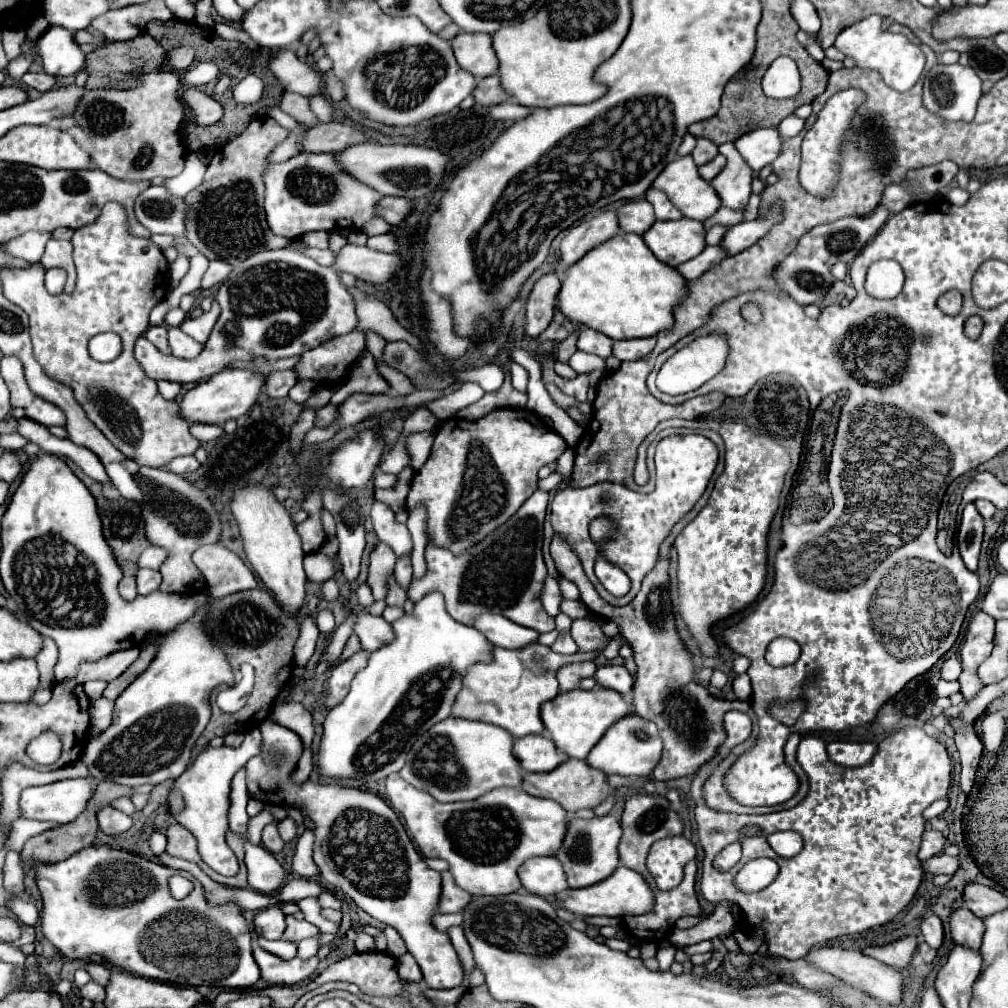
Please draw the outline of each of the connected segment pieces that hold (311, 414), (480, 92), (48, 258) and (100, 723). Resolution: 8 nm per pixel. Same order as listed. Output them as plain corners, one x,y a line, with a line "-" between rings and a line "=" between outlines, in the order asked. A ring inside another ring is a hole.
303,409
299,420
292,426
288,441
293,452
301,448
306,433
315,426
316,409
=
498,75
480,79
478,81
478,87
474,91
474,97
476,97
476,103
486,105
486,107
492,107
492,105
504,103
504,101
510,101
510,95
502,89
=
50,239
46,243
46,251
42,255
44,267
62,267
68,271
68,281
64,287
64,293
72,293
76,283
76,269
72,261
72,243
70,241
54,241
=
100,697
98,701
92,703
90,707
90,719
92,719
92,725
96,725
98,729
106,729
110,723
112,723
112,709
114,709
114,703

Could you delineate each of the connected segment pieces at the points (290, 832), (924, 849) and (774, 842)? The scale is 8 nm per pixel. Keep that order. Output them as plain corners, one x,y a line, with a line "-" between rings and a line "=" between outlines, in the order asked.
286,817
278,823
278,831
280,831
280,837
284,839
284,843
288,843
296,837
296,823
290,817
=
934,829
924,831
924,835
922,835
922,845
920,845
920,853
918,853
918,857
920,857
922,861
926,861
926,859
930,859
930,857
938,855
938,853
942,851
944,843
946,843
946,839
944,839
944,835
942,835
940,831
934,831
=
793,831
777,832
768,836
768,842
774,851
783,857
790,858
798,854
803,847
802,837

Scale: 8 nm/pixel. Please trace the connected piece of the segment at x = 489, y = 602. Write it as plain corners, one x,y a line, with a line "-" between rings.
536,489
534,495
518,509
518,513
508,519
508,523
500,525
500,529
496,529
482,543
474,545
472,549
468,549
466,553
462,553
460,557
454,557
446,549
428,545
426,547
426,565
428,565
428,571
426,571
426,575
422,579
414,579
410,583
410,589
408,589
410,601
416,603
426,593
440,591
444,595
446,611
458,623
472,625
472,621
478,615
482,615
482,613
500,613
504,617
510,617
510,621
514,621
514,623
518,623
522,627
536,629
540,633
552,631
554,629
554,617
550,617
544,611
542,601
540,601
540,593
542,593
544,579
546,579
546,565
544,565
544,559
542,559
542,525
544,525
544,517
546,517
546,505
548,505
548,491

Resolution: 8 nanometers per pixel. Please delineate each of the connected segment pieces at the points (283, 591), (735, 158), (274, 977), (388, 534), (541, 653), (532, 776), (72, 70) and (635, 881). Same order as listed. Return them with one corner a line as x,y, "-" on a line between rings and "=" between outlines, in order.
248,485
246,489
238,489
238,493
234,493
230,511
240,527
244,553
254,571
258,573
260,581
272,591
274,599
282,605
282,609
286,609
288,613
296,615
298,621
302,621
300,605
306,599
306,573
302,567
304,551
290,513
264,485
=
734,143
720,145
720,153
728,159
726,167
712,179
716,193
722,199
722,205
730,209
742,209
748,203
752,193
754,171
746,165
=
254,945
254,959
260,965
262,971
262,979
268,985
294,985
300,983
302,979
310,977
314,973
314,969
318,967
320,959
318,955
310,957
310,959
282,959
274,953
264,951
260,945
=
374,501
372,503
372,511
370,511
370,519
372,519
374,531
378,535
378,541
390,545
398,559
402,555
412,553
412,539
410,539
408,527
406,525
398,525
394,521
394,511
386,503
=
530,645
524,649
494,649
492,663
476,663
468,669
464,677
464,687
454,703
454,717
486,721
494,725
502,725
514,739
526,735
544,733
544,723
540,719
542,703
554,699
560,689
556,681
556,673
560,667
570,663
594,660
600,653
576,653
574,655
558,655
546,645
=
568,759
566,763
562,763
560,767
556,767
550,773
526,773
522,789
528,795
534,795
534,797
554,799
568,813
576,813
580,809
594,809
596,805
600,805
612,793
614,787
608,783
608,775
606,773
590,767
582,759
=
50,25
38,39
38,51
44,63
44,71
58,79
72,77
84,69
86,55
74,39
74,33
60,25
=
620,865
606,881
596,883
586,889
566,889
556,895
556,903
562,909
572,911
574,915
592,917
592,915
606,915
606,917
626,917
626,915
642,915
654,909
654,893
648,887
646,879
638,875
634,869

